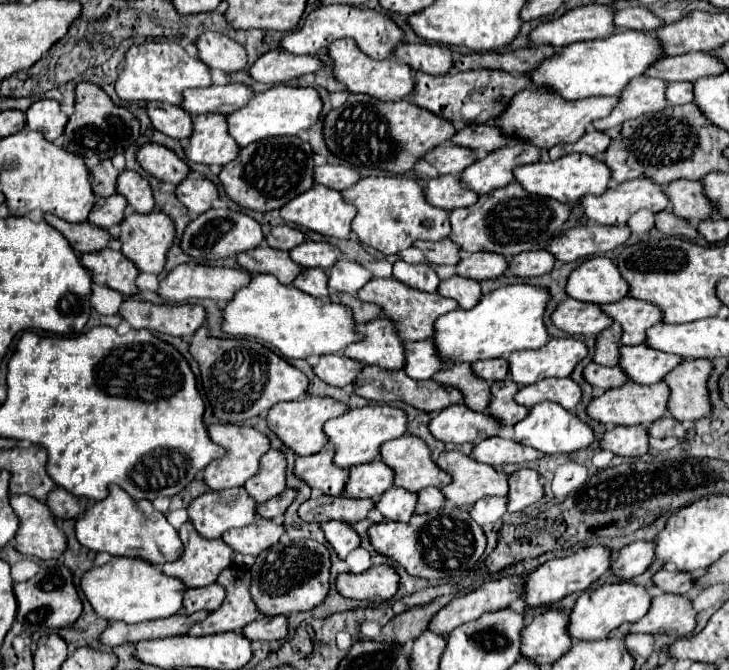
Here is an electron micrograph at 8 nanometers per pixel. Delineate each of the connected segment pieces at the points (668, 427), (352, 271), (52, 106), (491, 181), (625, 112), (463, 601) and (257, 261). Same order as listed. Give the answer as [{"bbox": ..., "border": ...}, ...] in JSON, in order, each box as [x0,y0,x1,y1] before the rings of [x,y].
[{"bbox":[649,413,687,439],"border":[[[669,413],[661,419],[661,421],[655,421],[651,427],[649,427],[649,435],[651,437],[679,437],[679,439],[685,439],[687,435],[687,427],[677,421],[675,417],[671,417]]]},{"bbox":[329,261,373,295],"border":[[[339,261],[337,265],[333,265],[333,269],[329,269],[329,289],[331,291],[355,295],[371,279],[373,279],[373,273],[353,261]]]},{"bbox":[27,99,67,141],"border":[[[39,99],[27,111],[27,127],[41,131],[45,139],[55,141],[67,125],[67,115],[61,111],[61,105],[53,99]]]},{"bbox":[461,141,541,195],"border":[[[511,141],[509,145],[489,153],[487,157],[475,161],[461,173],[461,181],[467,183],[479,195],[493,189],[505,187],[515,181],[513,169],[525,163],[541,161],[541,151],[529,141]]]},{"bbox":[593,75,667,131],"border":[[[647,75],[637,77],[637,81],[631,81],[629,89],[625,89],[625,93],[621,93],[621,101],[611,111],[611,115],[605,119],[593,121],[595,129],[605,131],[615,125],[621,125],[623,121],[637,119],[645,113],[665,109],[667,107],[665,91],[667,91],[665,81],[655,79],[655,77],[647,77]]]},{"bbox":[429,577,523,637],"border":[[[513,577],[483,583],[475,591],[457,597],[449,601],[443,609],[439,609],[429,621],[429,631],[447,637],[455,627],[475,621],[483,613],[495,613],[499,609],[505,609],[511,601],[521,597],[521,593],[523,593],[523,577],[519,577],[519,593],[515,589]]]},{"bbox":[235,245,303,285],"border":[[[261,245],[257,249],[239,253],[235,259],[245,271],[249,271],[253,275],[257,275],[257,273],[271,273],[283,285],[291,285],[295,281],[295,277],[303,269],[299,263],[291,261],[287,251],[279,251],[279,249],[273,249],[269,245]]]}]

